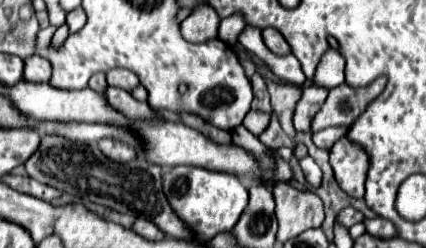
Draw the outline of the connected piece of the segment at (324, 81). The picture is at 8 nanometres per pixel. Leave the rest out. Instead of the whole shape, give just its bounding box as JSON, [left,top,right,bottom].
[314,39,344,89]

